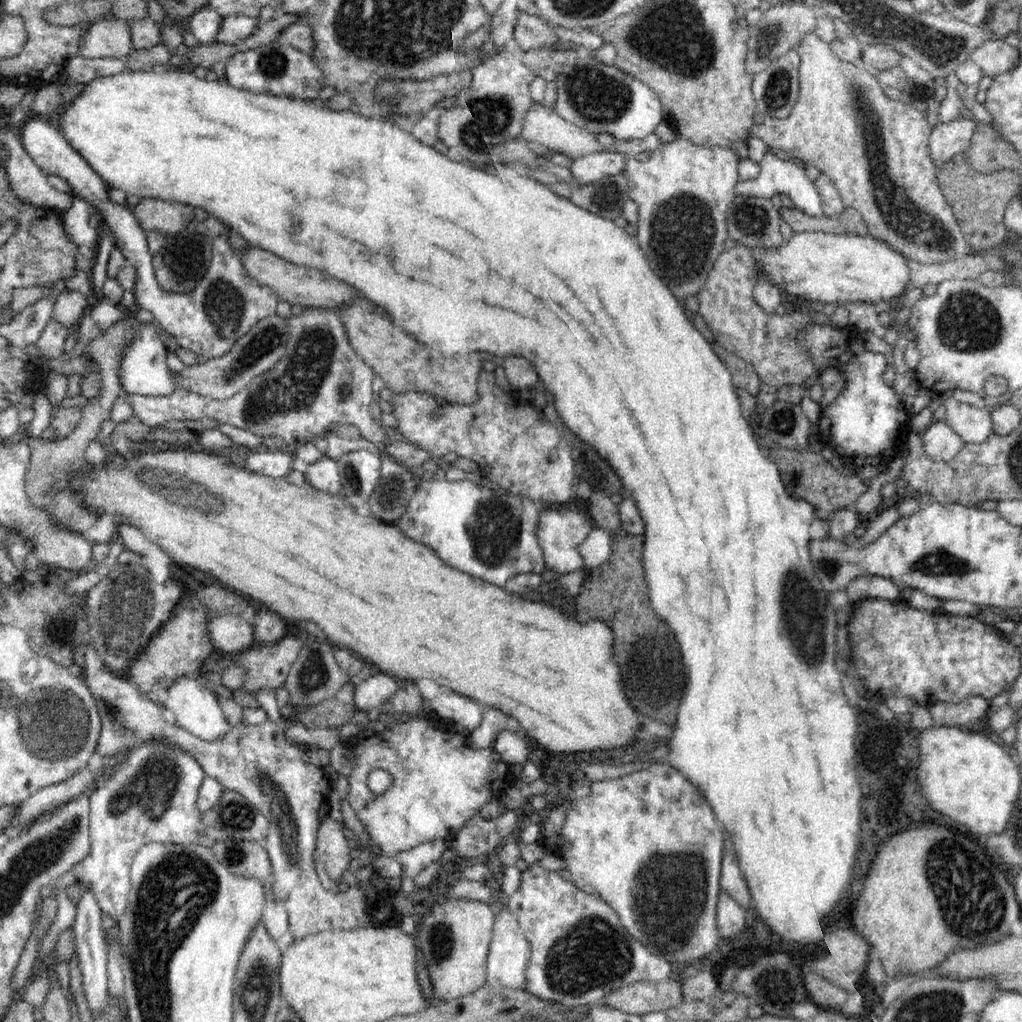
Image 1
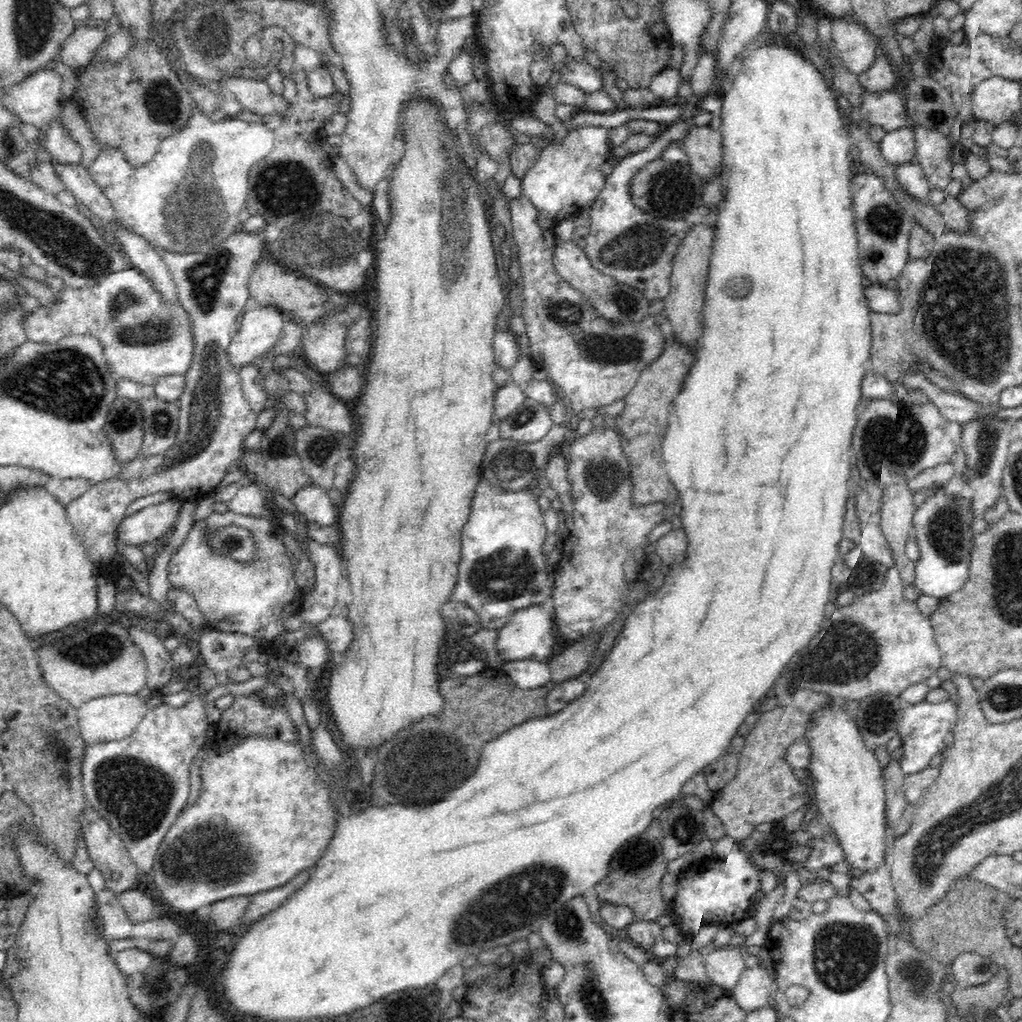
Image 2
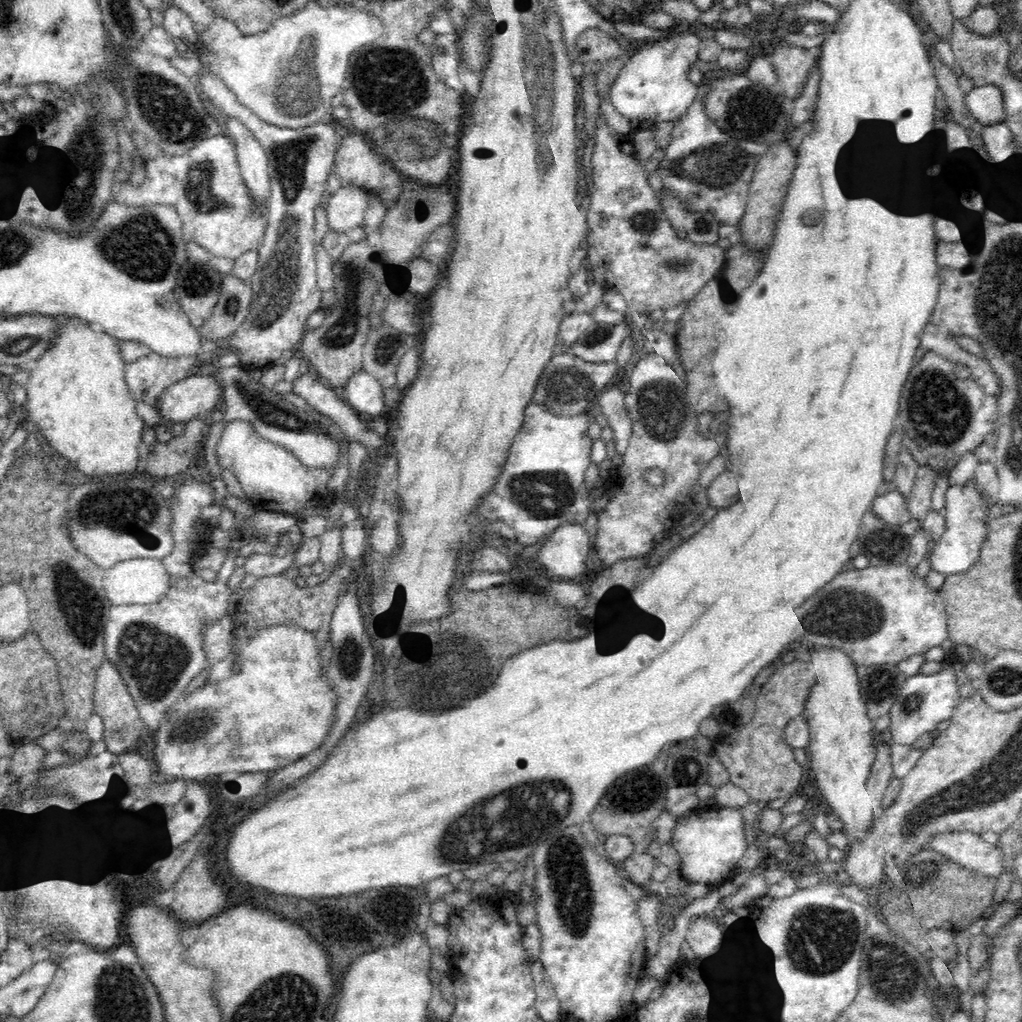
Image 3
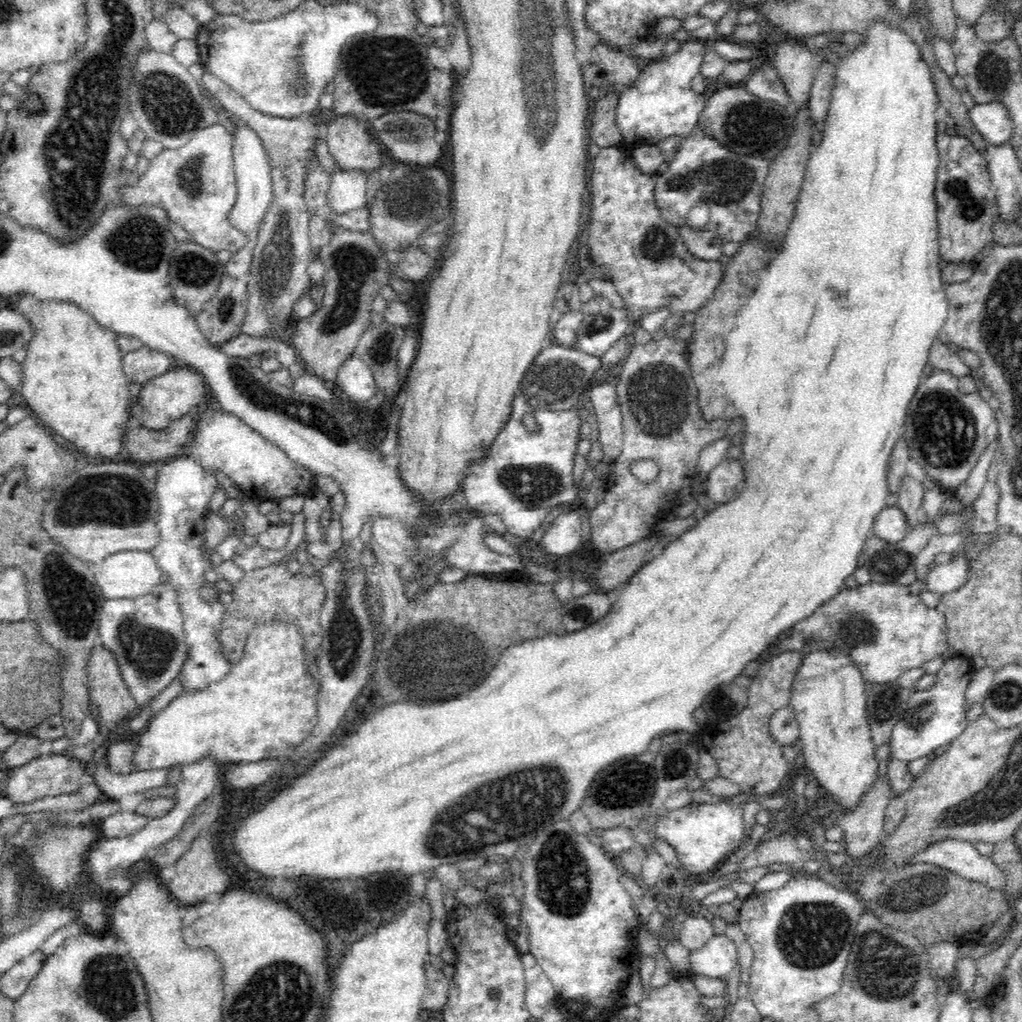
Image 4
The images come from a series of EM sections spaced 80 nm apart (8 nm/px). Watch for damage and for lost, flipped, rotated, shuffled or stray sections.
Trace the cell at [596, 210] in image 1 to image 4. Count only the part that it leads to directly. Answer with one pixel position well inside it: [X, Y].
[888, 563]

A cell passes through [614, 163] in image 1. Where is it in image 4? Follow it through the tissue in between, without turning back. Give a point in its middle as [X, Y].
[891, 526]

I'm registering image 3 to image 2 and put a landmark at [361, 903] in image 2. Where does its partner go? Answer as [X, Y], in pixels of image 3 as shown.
[360, 796]

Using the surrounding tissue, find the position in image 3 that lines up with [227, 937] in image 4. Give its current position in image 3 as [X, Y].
[235, 948]

